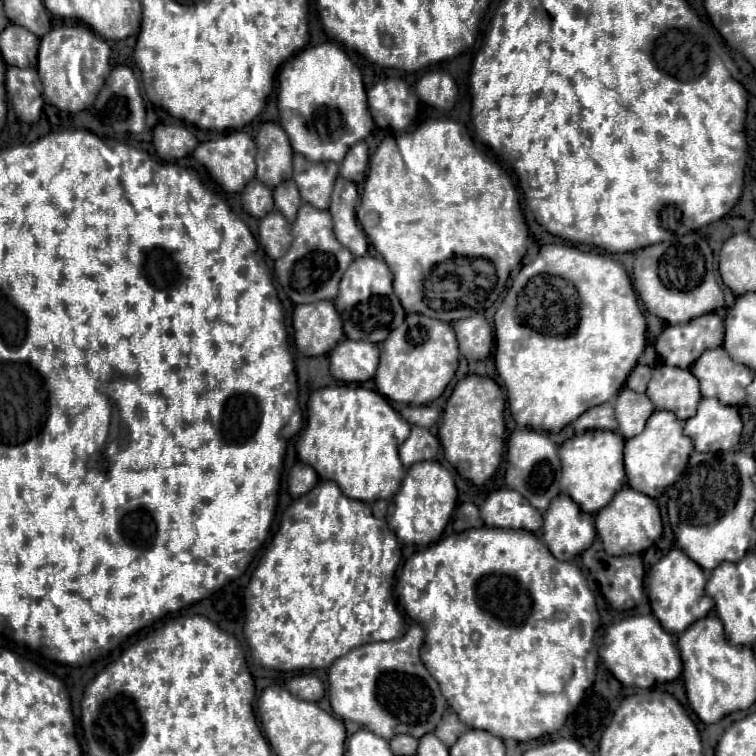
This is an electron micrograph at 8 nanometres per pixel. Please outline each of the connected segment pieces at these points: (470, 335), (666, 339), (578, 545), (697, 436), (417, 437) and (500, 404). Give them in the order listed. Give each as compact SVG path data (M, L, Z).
M483 314L453 322L459 350L467 360L485 360L493 346L493 330Z
M703 314L687 324L667 326L657 338L655 348L669 366L689 368L703 350L723 344L723 318L719 314Z
M567 494L551 500L543 520L541 539L559 560L575 560L595 540L593 516L579 510Z
M703 398L699 402L697 414L685 422L685 434L693 440L697 452L727 452L739 444L741 438L741 416L735 406L723 406L717 398Z
M413 426L411 436L399 448L399 456L405 468L409 468L415 462L435 460L437 452L439 452L439 440L427 428L421 426Z
M465 376L459 380L447 400L439 426L439 440L445 460L475 486L485 484L503 460L506 447L505 398L499 384L487 376Z

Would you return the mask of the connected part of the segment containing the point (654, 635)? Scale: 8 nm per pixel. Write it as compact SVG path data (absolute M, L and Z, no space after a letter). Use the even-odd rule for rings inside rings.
M653 614L629 616L611 624L607 628L605 644L599 650L599 656L605 668L609 668L623 686L651 688L653 684L673 682L683 672L683 662L679 648L675 646L675 638L663 630L661 622Z

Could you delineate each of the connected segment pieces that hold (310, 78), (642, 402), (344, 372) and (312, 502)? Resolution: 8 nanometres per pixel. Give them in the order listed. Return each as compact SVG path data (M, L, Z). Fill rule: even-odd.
M323 42L313 48L305 48L297 52L279 72L279 96L277 96L277 108L281 116L281 126L285 128L291 146L295 152L303 154L311 162L325 162L333 160L337 164L343 162L347 150L365 140L375 128L373 118L367 108L367 96L365 86L359 68L351 62L350 57L333 42Z
M625 386L615 400L615 418L619 422L617 432L623 438L633 438L641 434L653 410L655 408L645 394L635 394L631 388Z
M341 340L329 354L331 376L341 382L365 382L375 376L379 346L359 340Z
M323 480L319 482L311 492L307 492L305 496L297 498L285 512L281 518L281 526L277 530L277 534L273 536L269 548L265 550L265 554L261 556L261 562L255 570L255 584L253 584L253 576L251 582L245 591L245 626L243 626L242 646L244 649L245 660L251 674L255 678L269 677L272 671L281 670L281 672L291 672L291 670L327 670L331 666L331 662L335 662L335 658L341 658L343 654L347 654L351 648L363 646L367 642L381 642L381 640L393 640L399 638L405 632L405 620L403 615L393 598L393 580L395 580L395 570L401 562L401 548L399 542L395 538L395 534L387 528L387 522L381 518L375 518L369 504L347 498L339 486L331 480Z

